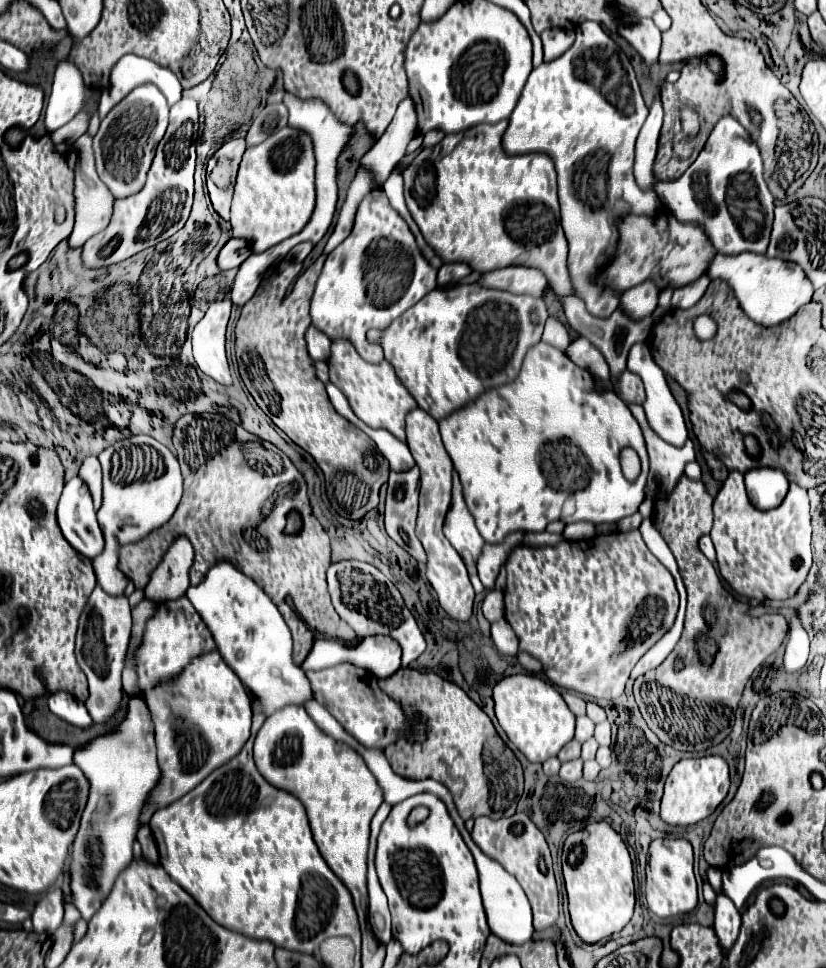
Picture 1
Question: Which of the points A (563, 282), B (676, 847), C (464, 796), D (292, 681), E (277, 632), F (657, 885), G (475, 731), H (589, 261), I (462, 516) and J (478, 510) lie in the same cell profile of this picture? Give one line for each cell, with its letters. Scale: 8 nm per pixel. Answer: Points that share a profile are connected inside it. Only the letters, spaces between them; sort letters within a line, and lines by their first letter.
A
B F
C G
D E
H
I
J

